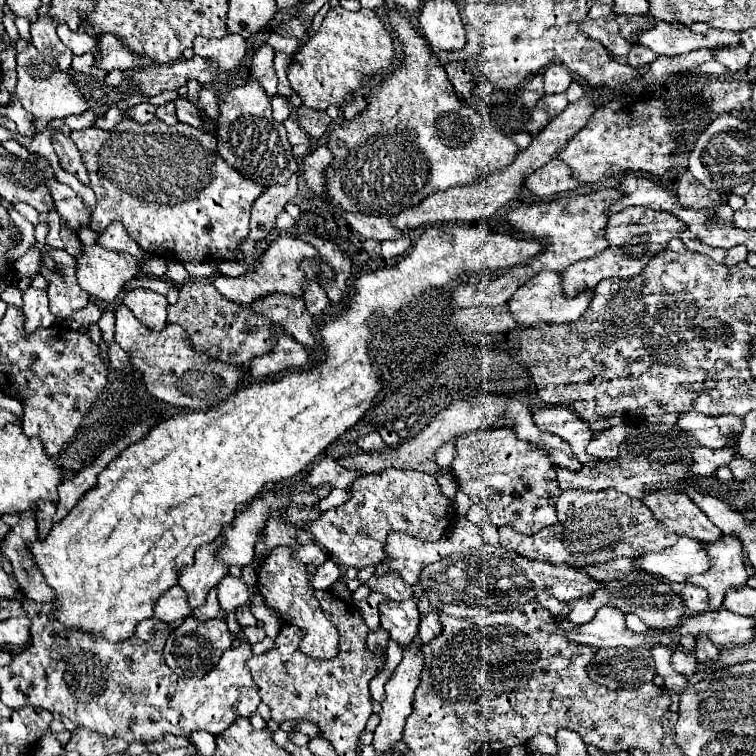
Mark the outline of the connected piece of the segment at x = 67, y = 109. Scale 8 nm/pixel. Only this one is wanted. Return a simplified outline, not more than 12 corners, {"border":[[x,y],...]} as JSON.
{"border":[[34,49],[16,55],[10,101],[34,115],[52,119],[86,111],[70,75]]}

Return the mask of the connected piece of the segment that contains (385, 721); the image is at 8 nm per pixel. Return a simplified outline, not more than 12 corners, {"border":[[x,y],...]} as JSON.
{"border":[[416,639],[386,683],[378,755],[394,753],[412,711],[424,657]]}

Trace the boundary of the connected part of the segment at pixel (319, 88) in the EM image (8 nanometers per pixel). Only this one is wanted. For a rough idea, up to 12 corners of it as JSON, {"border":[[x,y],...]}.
{"border":[[334,7],[292,55],[302,105],[344,105],[394,67],[370,9]]}

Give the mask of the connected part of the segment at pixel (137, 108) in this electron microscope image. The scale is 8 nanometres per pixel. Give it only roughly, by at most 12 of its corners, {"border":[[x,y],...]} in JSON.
{"border":[[152,103],[134,105],[128,117],[148,123],[154,119]]}

